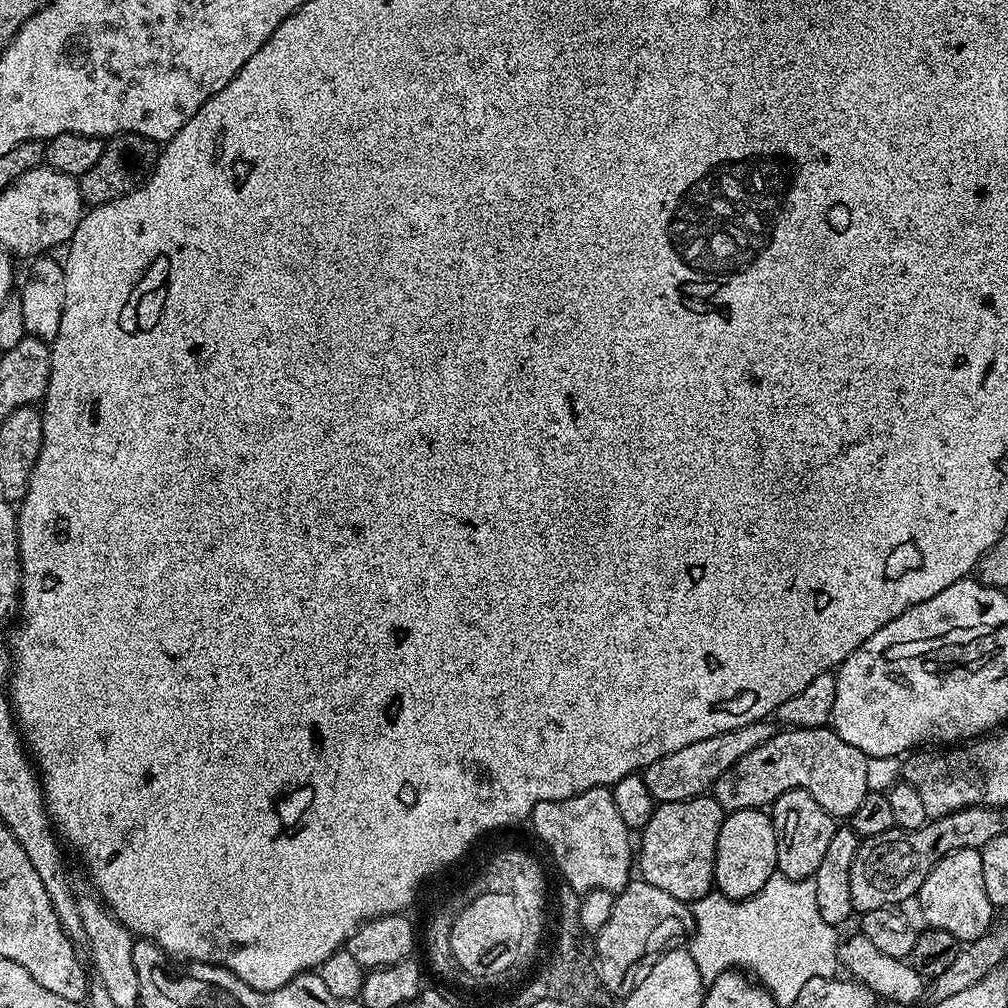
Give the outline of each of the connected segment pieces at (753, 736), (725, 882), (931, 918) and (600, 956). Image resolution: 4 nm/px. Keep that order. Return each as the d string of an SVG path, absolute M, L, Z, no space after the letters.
M767 719L755 720L746 726L738 726L734 730L726 730L722 734L714 734L714 738L702 738L702 742L690 742L690 746L682 746L682 750L665 751L658 762L654 762L642 775L646 782L646 790L650 790L653 801L665 804L666 802L682 802L692 800L695 796L703 796L715 785L726 770L738 762L750 750L762 746L762 742L770 742L778 728L775 723Z
M747 808L725 815L716 839L715 891L731 900L745 900L758 894L778 872L778 842L774 838L772 817L759 808Z
M954 850L926 874L918 893L924 924L946 930L961 942L971 942L985 936L993 927L994 905L986 898L986 882L982 882L982 858L977 850Z
M642 878L629 880L622 891L615 893L615 897L610 918L606 918L606 926L602 926L602 930L594 936L594 976L601 980L610 995L623 998L630 995L638 982L646 978L646 974L650 974L654 962L658 962L658 958L679 941L676 939L691 929L692 909L685 901L670 898L670 894L658 890L658 886L650 886Z

